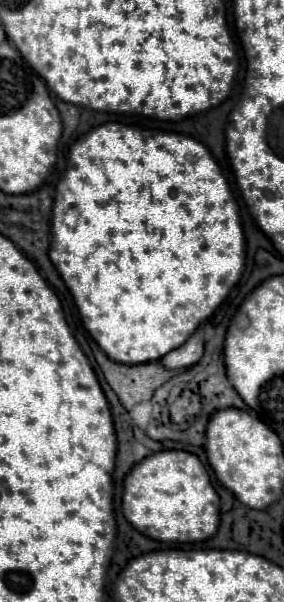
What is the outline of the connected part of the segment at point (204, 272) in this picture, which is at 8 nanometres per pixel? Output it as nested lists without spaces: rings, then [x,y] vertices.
[[[106,122],[98,128],[93,128],[74,142],[70,148],[68,170],[56,186],[56,200],[54,200],[52,214],[54,214],[52,244],[50,244],[48,256],[52,264],[58,268],[66,286],[70,288],[74,302],[80,310],[84,328],[114,362],[122,362],[122,364],[154,362],[154,360],[160,360],[162,354],[184,344],[201,324],[214,315],[216,308],[224,302],[224,298],[230,294],[234,284],[240,280],[245,267],[245,239],[239,207],[232,198],[226,178],[204,144],[176,132],[138,128],[122,122]]]

